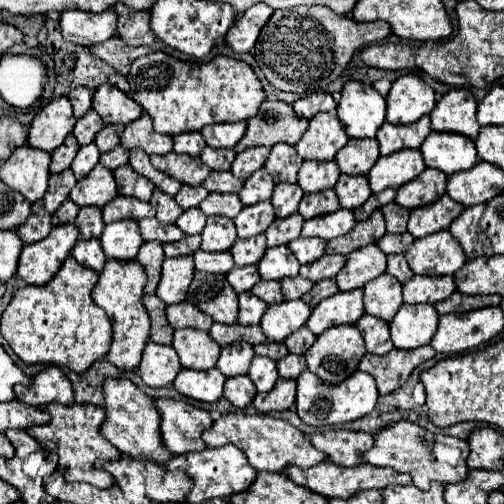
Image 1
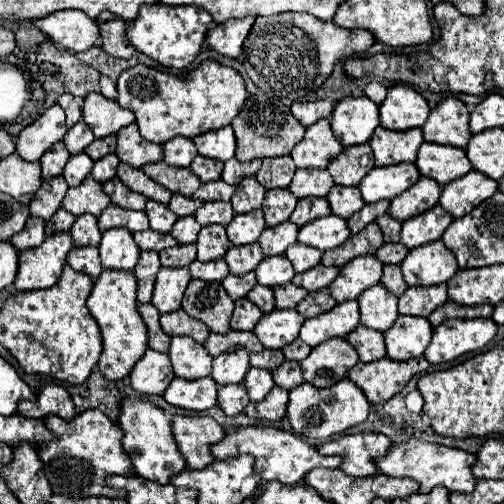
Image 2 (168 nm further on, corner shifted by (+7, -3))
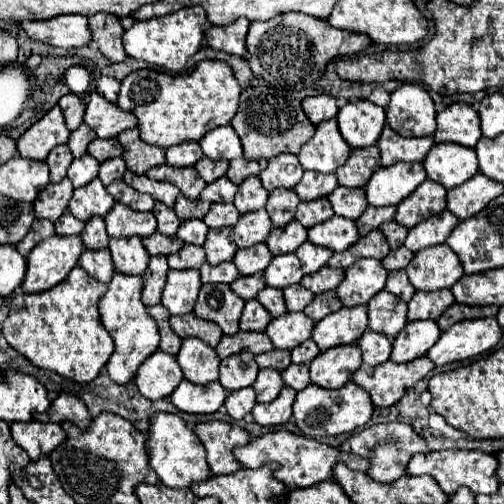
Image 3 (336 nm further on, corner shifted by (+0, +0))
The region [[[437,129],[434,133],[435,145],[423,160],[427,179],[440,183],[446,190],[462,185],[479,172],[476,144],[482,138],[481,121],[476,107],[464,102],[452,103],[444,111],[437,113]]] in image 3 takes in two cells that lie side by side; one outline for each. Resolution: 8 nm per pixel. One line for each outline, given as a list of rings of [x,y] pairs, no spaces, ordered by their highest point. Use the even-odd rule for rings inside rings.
[[[464,102],[452,103],[444,111],[437,113],[435,143],[455,143],[476,148],[482,138],[481,121],[476,107]]]
[[[435,143],[423,160],[427,179],[440,183],[446,190],[462,185],[479,172],[475,148],[455,143]]]

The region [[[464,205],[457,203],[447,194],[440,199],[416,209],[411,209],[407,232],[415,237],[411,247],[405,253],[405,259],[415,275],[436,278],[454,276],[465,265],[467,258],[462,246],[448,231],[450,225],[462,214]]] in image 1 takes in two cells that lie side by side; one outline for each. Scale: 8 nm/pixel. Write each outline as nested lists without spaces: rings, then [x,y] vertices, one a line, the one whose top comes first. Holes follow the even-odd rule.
[[[445,194],[434,203],[411,209],[407,232],[415,239],[420,239],[439,233],[443,229],[448,230],[464,209],[464,205]]]
[[[447,229],[415,239],[405,259],[415,275],[432,278],[454,276],[467,261],[462,246]]]

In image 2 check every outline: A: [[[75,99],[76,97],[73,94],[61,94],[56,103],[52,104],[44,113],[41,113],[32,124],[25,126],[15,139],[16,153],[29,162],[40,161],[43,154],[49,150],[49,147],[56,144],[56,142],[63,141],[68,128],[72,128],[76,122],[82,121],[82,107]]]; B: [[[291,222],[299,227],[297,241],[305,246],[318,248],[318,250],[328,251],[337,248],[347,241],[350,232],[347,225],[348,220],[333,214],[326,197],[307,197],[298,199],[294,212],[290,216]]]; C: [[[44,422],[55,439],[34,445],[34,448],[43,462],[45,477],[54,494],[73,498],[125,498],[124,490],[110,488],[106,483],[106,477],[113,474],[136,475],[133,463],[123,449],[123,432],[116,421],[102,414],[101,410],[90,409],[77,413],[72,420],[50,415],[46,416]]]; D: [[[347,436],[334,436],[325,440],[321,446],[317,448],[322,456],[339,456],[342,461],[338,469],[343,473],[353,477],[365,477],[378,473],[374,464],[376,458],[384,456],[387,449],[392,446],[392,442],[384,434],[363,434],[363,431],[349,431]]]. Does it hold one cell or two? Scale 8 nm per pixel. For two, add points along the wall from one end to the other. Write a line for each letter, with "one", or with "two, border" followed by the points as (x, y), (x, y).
A: two, border (56, 102), (65, 114), (65, 124), (68, 127)
B: two, border (331, 213), (313, 219), (299, 227)
C: one
D: one

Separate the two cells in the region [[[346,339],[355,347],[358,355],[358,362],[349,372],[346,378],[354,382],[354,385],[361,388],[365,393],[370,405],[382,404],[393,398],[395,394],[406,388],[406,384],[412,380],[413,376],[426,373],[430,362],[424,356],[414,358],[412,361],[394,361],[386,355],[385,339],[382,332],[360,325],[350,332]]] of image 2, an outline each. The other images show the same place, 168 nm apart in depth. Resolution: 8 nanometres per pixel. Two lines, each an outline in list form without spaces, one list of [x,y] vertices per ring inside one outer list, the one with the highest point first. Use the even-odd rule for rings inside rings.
[[[360,325],[350,332],[346,339],[355,347],[358,361],[369,363],[381,360],[386,355],[385,339],[382,332]]]
[[[385,355],[375,362],[358,361],[346,378],[361,388],[370,405],[382,404],[404,390],[413,376],[426,373],[429,365],[424,356],[412,361],[394,361]]]

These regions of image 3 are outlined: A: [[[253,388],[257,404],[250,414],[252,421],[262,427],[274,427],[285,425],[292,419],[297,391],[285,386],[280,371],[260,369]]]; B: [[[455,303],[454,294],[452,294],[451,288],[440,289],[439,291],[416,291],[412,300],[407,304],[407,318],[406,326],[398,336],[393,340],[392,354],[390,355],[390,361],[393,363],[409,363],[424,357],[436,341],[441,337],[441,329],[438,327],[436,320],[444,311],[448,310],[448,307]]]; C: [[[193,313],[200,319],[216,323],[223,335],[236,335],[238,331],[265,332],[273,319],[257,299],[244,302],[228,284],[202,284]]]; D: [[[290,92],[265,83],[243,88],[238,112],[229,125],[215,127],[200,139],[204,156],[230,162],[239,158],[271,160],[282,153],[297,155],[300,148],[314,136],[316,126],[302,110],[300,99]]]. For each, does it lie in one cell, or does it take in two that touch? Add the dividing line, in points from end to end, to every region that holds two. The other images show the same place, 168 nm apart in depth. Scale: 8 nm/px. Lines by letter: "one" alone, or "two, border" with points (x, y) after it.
A: two, border (285, 386), (269, 402), (257, 403)
B: two, border (435, 321), (431, 319), (418, 319), (408, 322)
C: two, border (245, 302), (238, 320), (240, 330)
D: two, border (229, 124), (237, 134), (242, 147), (243, 157)

